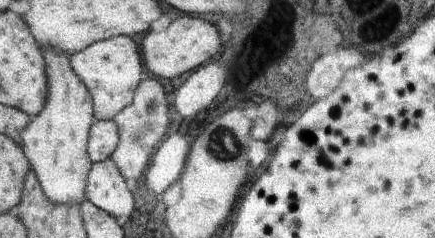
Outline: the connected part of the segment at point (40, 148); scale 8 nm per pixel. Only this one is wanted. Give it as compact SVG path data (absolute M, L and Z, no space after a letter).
M40 47L47 71L47 99L37 117L21 133L22 150L29 160L45 197L53 203L77 204L85 201L85 185L92 161L87 153L89 131L93 125L94 107L87 86L71 69L69 53Z

